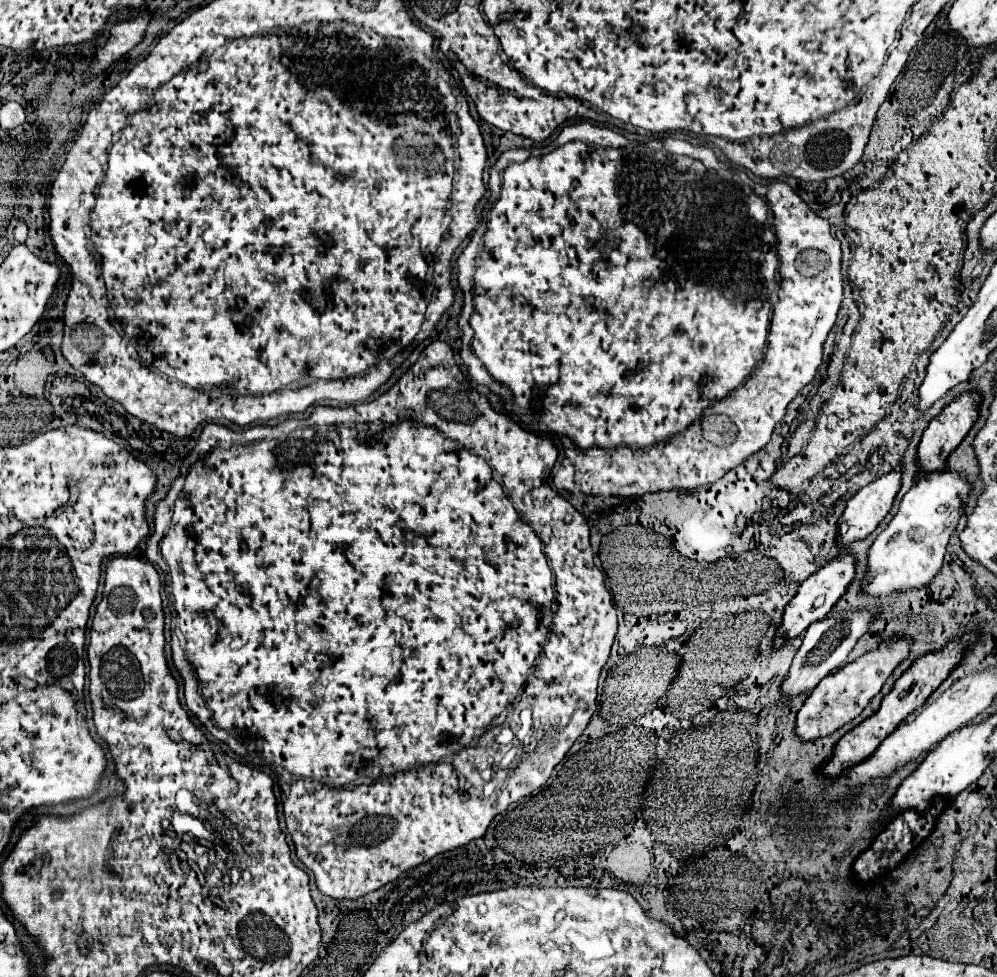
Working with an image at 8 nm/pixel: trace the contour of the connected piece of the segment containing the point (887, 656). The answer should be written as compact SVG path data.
M903 638L893 640L881 640L879 648L873 652L867 652L859 660L847 664L845 668L833 672L831 676L823 678L817 688L807 696L803 708L797 714L795 722L795 734L801 742L811 742L823 736L833 734L841 726L855 720L871 702L871 698L881 690L885 680L891 676L895 666L909 654L909 642Z

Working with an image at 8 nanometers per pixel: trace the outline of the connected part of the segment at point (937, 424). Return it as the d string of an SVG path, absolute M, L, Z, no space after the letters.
M957 396L937 418L931 420L931 424L923 432L923 438L921 438L919 448L917 448L917 466L919 466L917 480L921 480L923 476L929 476L933 472L941 472L947 466L949 454L967 436L973 422L977 420L977 416L979 416L979 412L977 412L977 406L975 406L975 396Z

